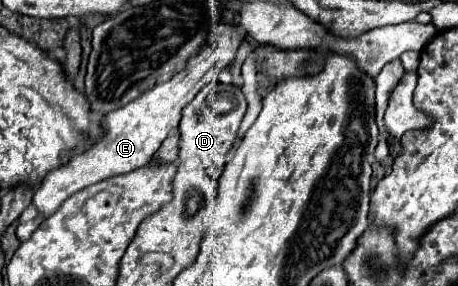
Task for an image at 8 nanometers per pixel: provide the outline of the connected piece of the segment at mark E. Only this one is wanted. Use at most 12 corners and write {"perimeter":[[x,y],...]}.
{"perimeter":[[215,24],[169,82],[105,114],[105,136],[35,190],[51,216],[75,192],[145,166],[245,34]]}

